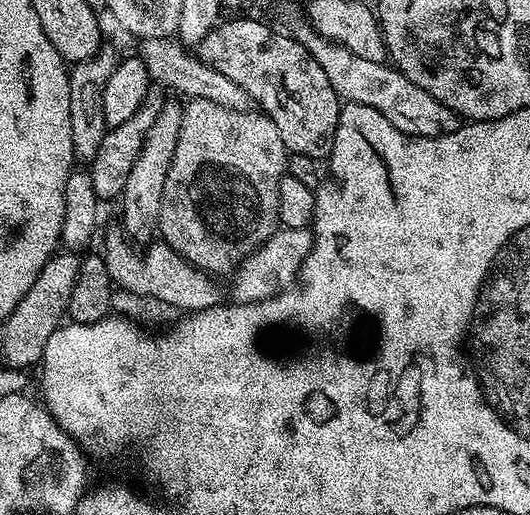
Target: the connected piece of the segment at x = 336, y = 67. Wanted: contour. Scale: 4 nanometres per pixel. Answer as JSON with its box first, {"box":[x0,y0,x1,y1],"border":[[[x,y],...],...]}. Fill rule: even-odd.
{"box":[301,31,461,137],"border":[[[314,31],[302,34],[301,40],[303,46],[313,55],[313,59],[317,59],[321,71],[325,71],[325,75],[329,75],[329,83],[333,87],[333,91],[344,102],[352,105],[368,105],[373,107],[373,111],[381,111],[381,115],[385,115],[385,119],[389,119],[389,123],[393,123],[393,127],[397,127],[397,131],[410,137],[444,137],[461,128],[459,114],[454,113],[449,107],[445,107],[437,99],[433,99],[433,95],[429,95],[429,91],[425,91],[425,87],[417,87],[417,83],[413,83],[413,79],[409,79],[402,71],[390,64],[383,61],[361,59],[361,55],[353,55],[353,51],[349,51],[344,45],[326,41]]]}

